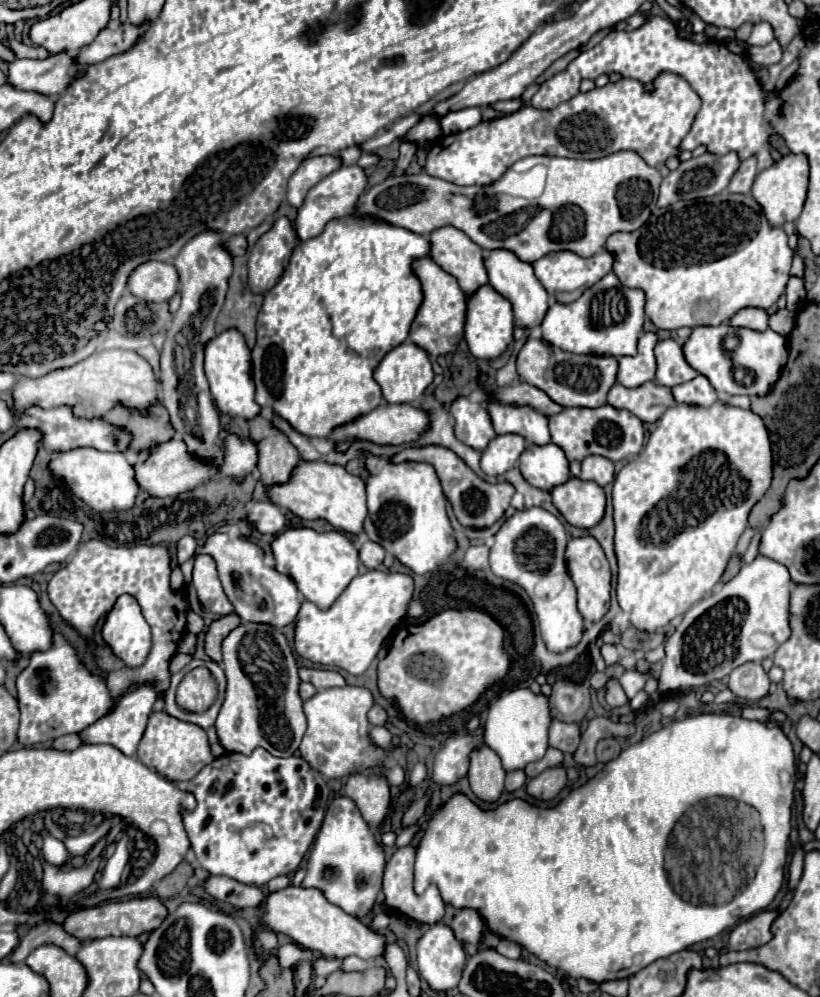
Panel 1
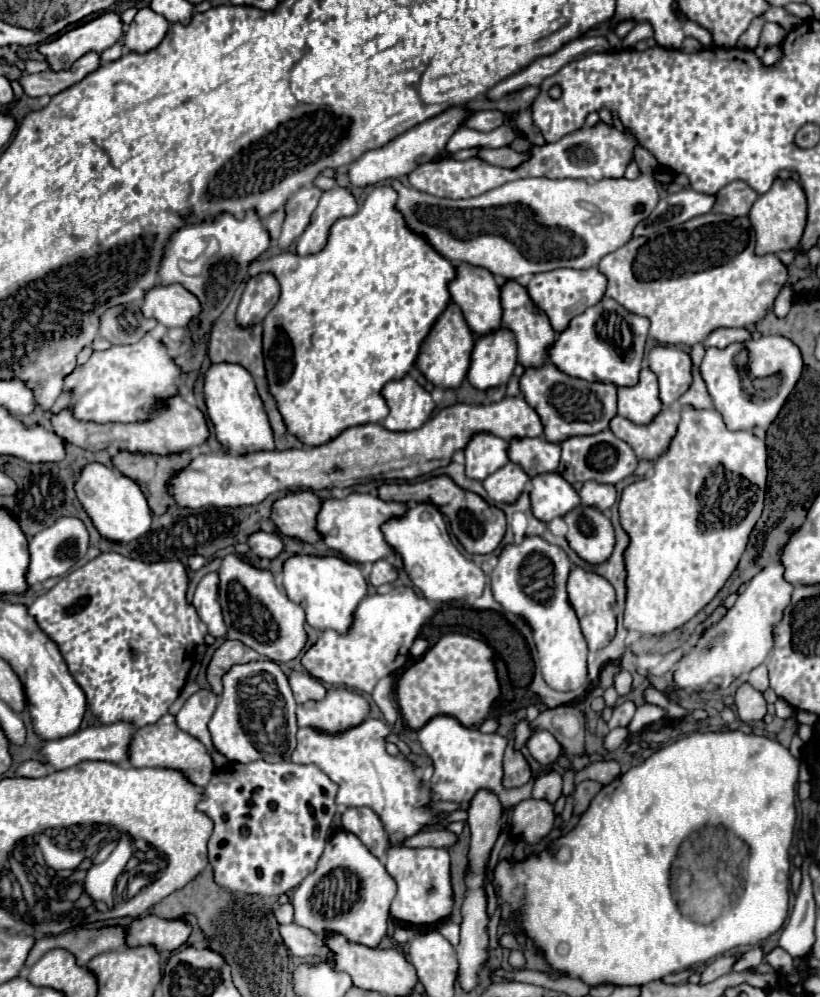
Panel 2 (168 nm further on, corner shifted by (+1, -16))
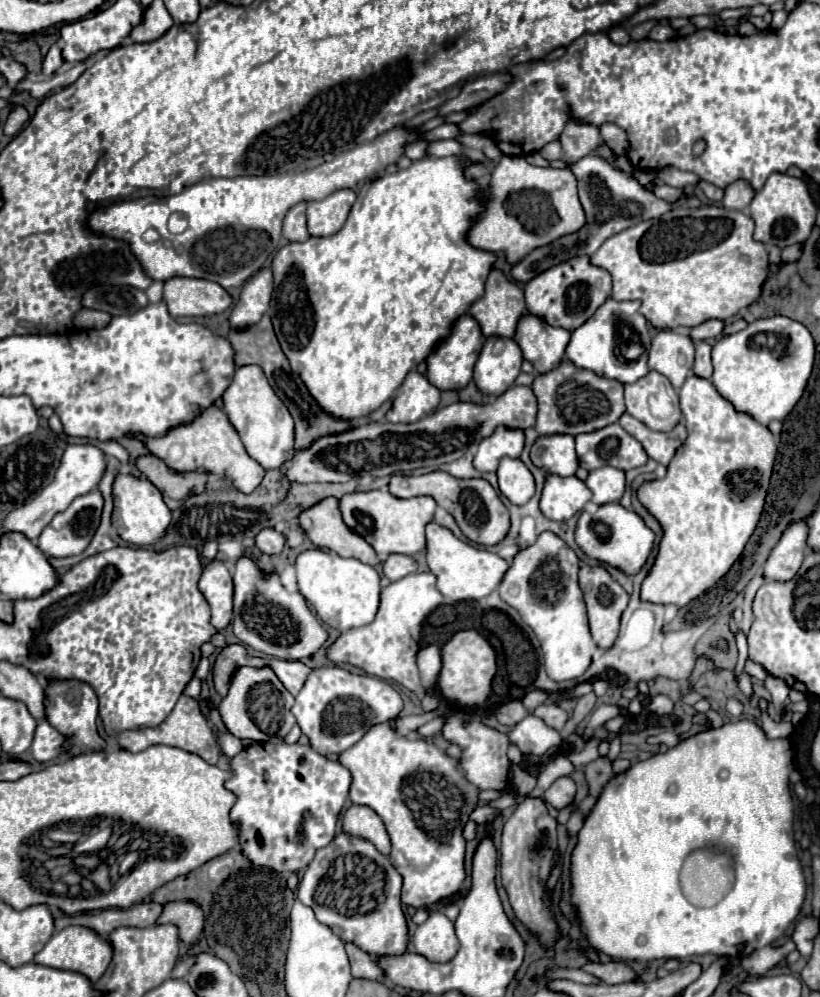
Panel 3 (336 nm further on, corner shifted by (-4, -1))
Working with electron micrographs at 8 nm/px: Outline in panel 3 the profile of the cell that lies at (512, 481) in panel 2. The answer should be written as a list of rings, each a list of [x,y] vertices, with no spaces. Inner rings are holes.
[[[507,457],[507,461],[501,461],[497,469],[497,477],[499,477],[501,493],[513,505],[525,505],[535,493],[533,475],[521,459],[511,461],[511,457]]]

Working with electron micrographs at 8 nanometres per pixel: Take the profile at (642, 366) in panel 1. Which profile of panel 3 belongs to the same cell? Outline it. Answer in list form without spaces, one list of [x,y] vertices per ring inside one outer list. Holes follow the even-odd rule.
[[[655,371],[647,377],[625,385],[627,413],[655,431],[669,431],[681,419],[679,397],[671,383]]]

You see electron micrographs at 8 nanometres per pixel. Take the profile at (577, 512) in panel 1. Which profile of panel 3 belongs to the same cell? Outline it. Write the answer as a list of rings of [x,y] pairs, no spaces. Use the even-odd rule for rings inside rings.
[[[611,503],[611,505],[601,505],[595,513],[581,511],[577,519],[575,541],[587,557],[609,563],[629,575],[635,575],[651,553],[653,531],[645,527],[645,523],[637,513],[621,507],[619,503]]]

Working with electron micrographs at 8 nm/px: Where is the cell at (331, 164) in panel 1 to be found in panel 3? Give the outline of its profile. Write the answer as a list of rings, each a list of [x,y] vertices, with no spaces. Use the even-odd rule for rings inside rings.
[[[301,201],[299,205],[291,207],[289,213],[285,215],[283,221],[283,237],[287,241],[307,241],[309,231],[307,231],[307,201]]]

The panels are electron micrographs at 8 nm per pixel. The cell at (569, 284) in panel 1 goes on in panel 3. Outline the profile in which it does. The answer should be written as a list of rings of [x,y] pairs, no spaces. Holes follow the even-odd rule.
[[[575,257],[575,261],[563,261],[547,269],[547,273],[539,273],[539,277],[533,277],[525,287],[525,303],[529,313],[541,317],[549,325],[573,331],[597,311],[597,307],[609,297],[609,293],[611,275],[597,265],[591,265],[589,257]]]

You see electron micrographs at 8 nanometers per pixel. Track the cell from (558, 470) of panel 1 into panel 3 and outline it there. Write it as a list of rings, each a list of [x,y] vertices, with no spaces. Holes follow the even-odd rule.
[[[549,473],[543,485],[539,507],[545,517],[553,521],[565,521],[581,511],[589,499],[591,491],[575,475],[559,477],[555,473]]]

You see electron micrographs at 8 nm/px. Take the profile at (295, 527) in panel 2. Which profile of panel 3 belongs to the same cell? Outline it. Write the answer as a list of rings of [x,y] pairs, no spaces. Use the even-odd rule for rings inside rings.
[[[325,497],[309,509],[303,509],[297,521],[317,547],[327,547],[341,557],[355,557],[367,565],[379,563],[373,547],[343,523],[335,497]]]

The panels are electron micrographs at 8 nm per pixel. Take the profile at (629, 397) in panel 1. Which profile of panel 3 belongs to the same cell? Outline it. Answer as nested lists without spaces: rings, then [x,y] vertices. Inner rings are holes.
[[[623,413],[623,417],[619,419],[619,425],[645,447],[645,451],[651,459],[655,459],[657,463],[663,463],[663,465],[667,465],[673,459],[677,447],[687,439],[683,421],[679,421],[679,425],[675,425],[675,429],[671,429],[671,433],[663,433],[663,431],[647,429],[647,425],[637,421],[629,413]]]

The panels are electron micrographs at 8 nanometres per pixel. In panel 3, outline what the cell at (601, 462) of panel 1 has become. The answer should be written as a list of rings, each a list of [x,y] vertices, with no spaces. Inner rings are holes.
[[[599,467],[589,473],[587,487],[591,489],[591,501],[595,505],[619,501],[625,491],[625,473],[615,467]]]

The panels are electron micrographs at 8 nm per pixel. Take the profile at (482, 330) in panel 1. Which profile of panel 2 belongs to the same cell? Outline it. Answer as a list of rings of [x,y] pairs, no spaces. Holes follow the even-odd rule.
[[[502,328],[498,336],[476,338],[468,380],[478,390],[504,386],[516,368],[516,342],[510,330]]]

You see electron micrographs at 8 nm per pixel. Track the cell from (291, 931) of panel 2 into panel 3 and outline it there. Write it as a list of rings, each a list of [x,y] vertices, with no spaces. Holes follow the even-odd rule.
[[[349,941],[345,943],[345,949],[347,949],[349,961],[351,961],[353,977],[365,977],[365,979],[379,979],[379,981],[383,981],[381,969],[377,967],[377,961],[369,953],[363,953],[355,943],[349,943]]]

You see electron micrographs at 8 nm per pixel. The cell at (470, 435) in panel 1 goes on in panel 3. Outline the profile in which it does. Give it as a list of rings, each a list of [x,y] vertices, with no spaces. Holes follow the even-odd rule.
[[[495,429],[491,437],[485,437],[479,443],[479,451],[473,459],[475,469],[495,471],[503,457],[519,457],[523,451],[523,431],[521,429]]]

